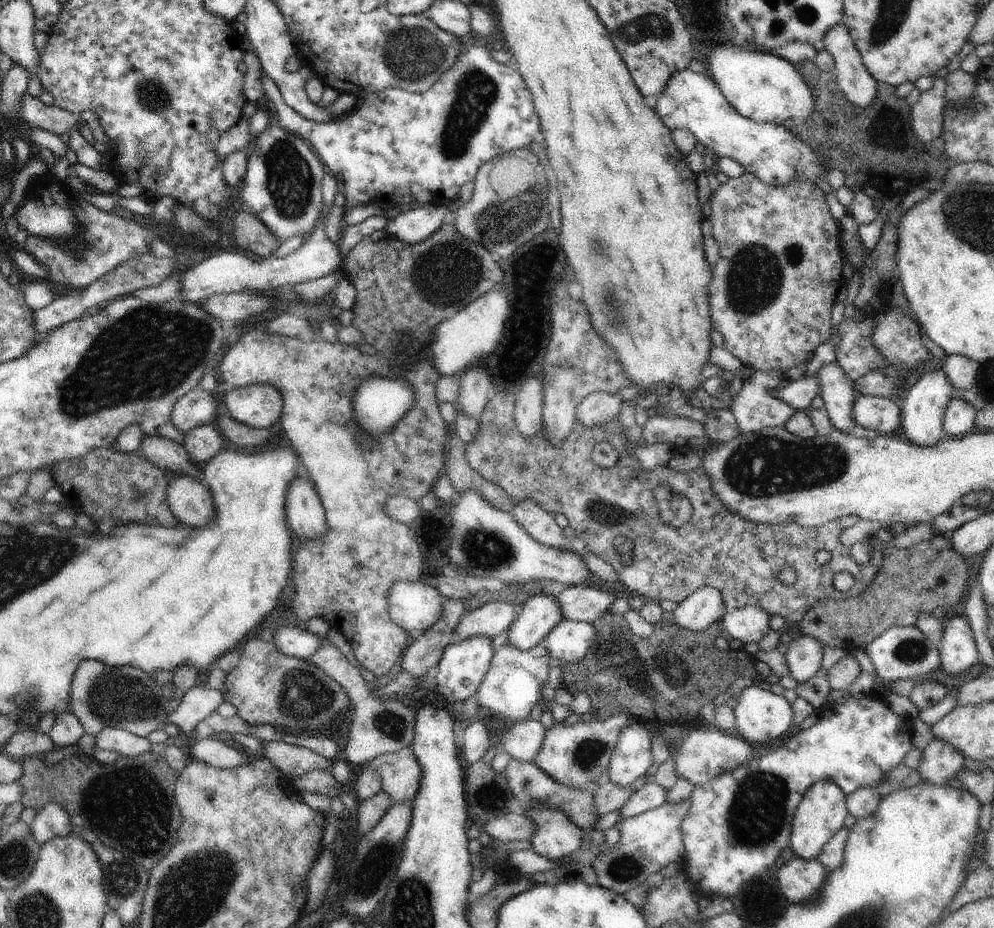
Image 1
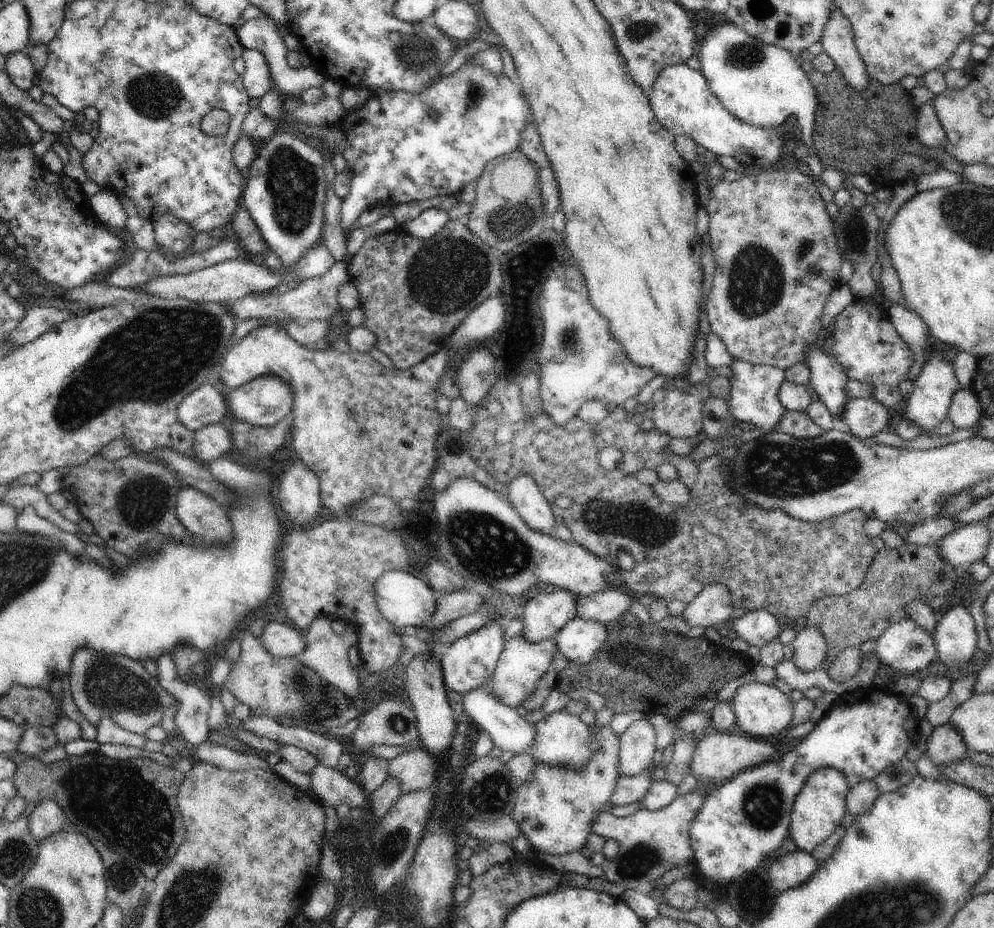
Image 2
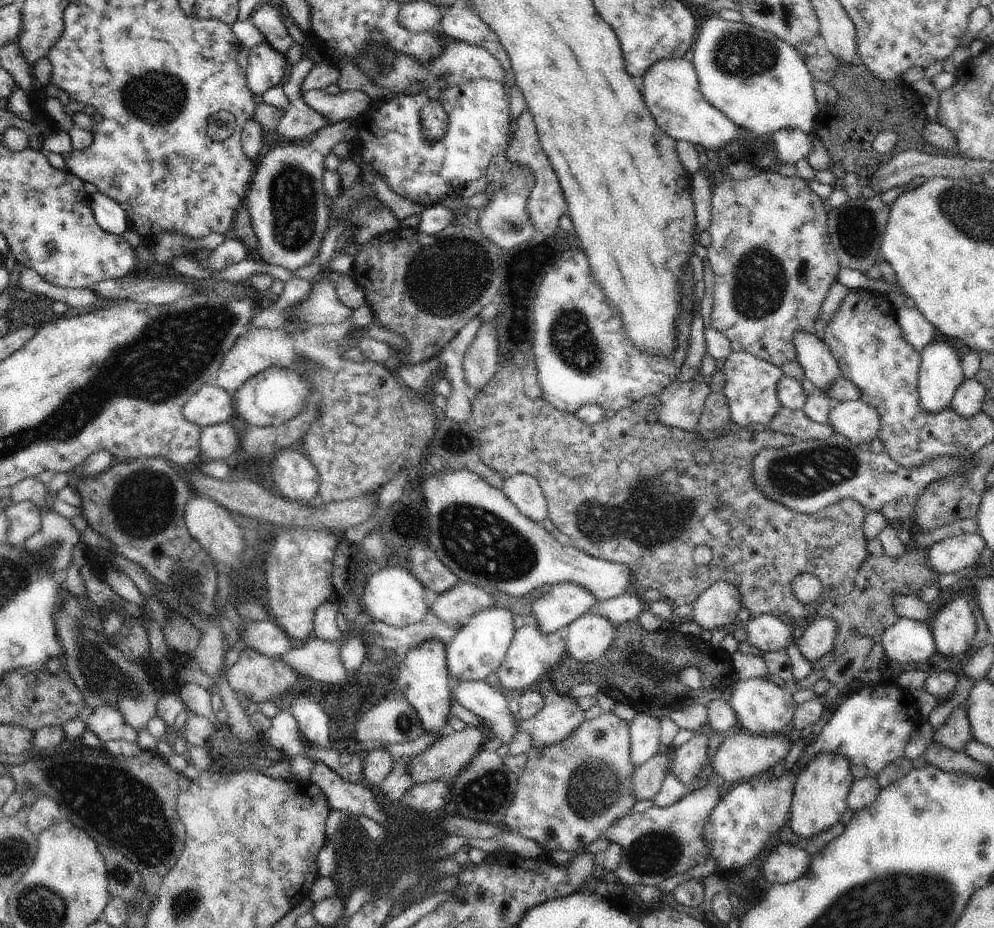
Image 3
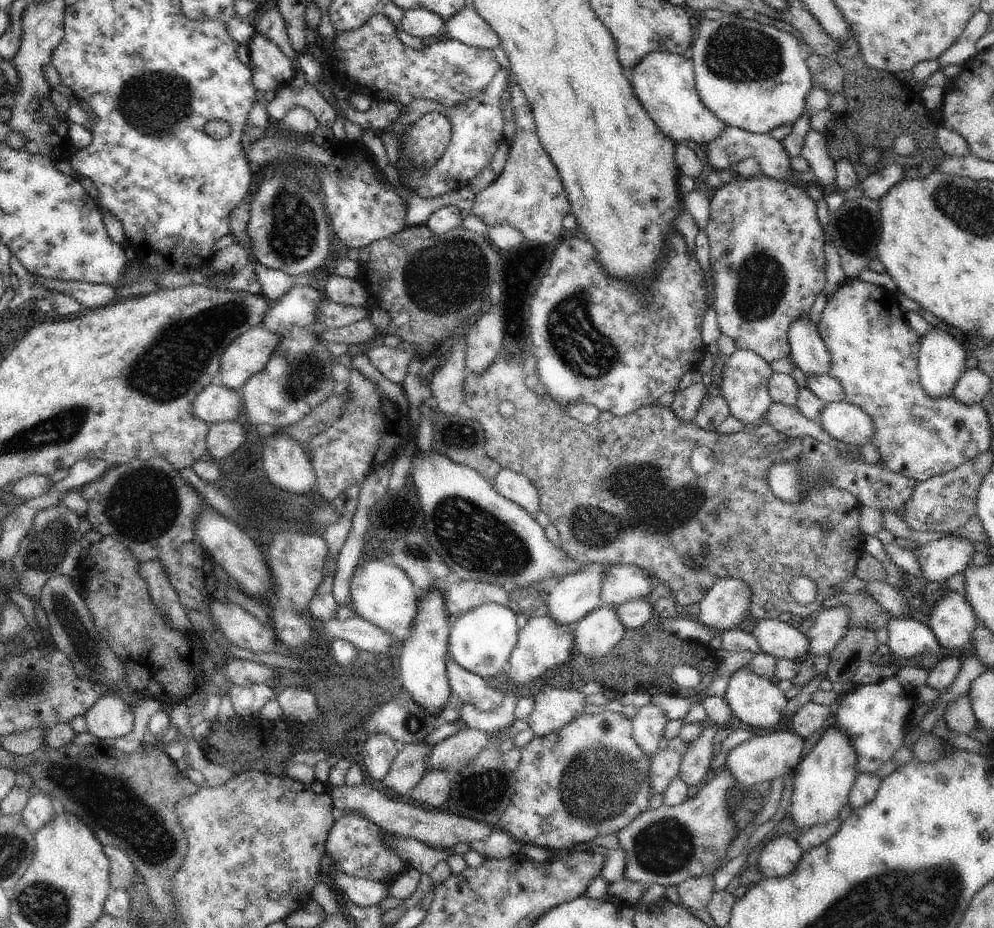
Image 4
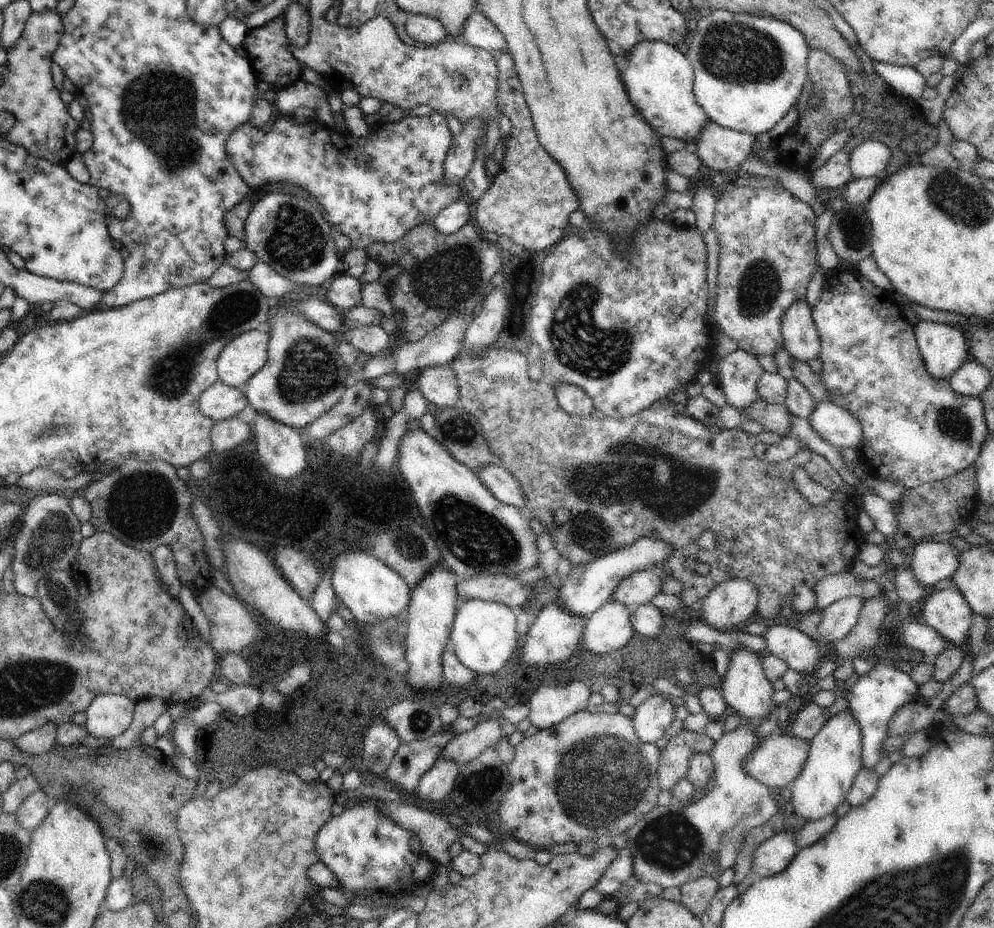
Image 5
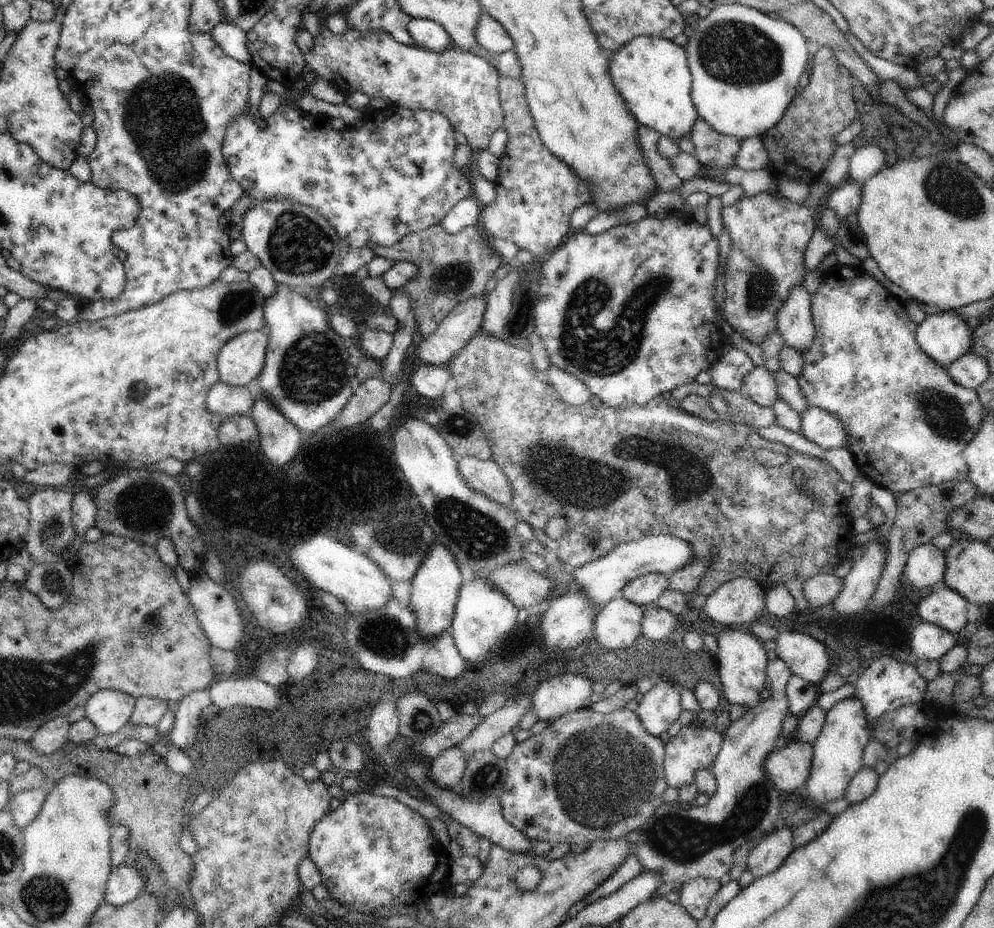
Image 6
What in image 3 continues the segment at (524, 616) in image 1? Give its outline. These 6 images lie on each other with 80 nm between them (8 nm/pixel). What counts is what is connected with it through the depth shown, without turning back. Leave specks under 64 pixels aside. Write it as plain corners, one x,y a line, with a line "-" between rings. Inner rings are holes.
556,583
548,592
538,593
529,621
538,623
543,633
553,633
591,612
597,602
595,594
580,583

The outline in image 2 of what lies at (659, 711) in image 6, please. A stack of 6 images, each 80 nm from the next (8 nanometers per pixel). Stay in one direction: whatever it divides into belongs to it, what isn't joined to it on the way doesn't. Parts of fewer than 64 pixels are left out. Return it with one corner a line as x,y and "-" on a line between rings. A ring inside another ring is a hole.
638,717
621,734
619,748
619,773
622,777
642,772
654,760
657,734
649,718

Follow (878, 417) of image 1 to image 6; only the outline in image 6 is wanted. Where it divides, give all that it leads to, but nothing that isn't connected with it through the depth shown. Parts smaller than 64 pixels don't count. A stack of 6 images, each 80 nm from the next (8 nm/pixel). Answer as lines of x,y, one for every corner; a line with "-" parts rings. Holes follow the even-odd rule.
808,407
800,413
801,433
823,449
842,448
847,441
843,424
826,409

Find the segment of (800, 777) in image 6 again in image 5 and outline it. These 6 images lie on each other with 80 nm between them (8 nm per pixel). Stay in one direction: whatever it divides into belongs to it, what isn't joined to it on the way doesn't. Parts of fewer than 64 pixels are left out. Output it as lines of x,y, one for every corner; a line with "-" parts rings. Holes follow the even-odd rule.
790,732
765,738
761,745
745,759
748,774
770,788
793,786
803,773
810,754
811,742
796,738

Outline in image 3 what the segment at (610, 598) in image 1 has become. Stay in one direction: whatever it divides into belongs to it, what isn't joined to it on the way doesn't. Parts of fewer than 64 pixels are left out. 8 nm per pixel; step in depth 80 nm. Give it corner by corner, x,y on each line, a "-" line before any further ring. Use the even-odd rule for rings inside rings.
640,593
620,595
606,601
598,601
592,614
609,618
616,626
626,622
639,622
640,614
647,609

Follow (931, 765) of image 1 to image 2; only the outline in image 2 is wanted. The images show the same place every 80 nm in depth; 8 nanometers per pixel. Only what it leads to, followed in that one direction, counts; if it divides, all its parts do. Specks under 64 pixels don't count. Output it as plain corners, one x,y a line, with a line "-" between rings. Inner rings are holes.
948,721
934,728
927,742
926,753
939,768
940,765
947,765
964,758
968,749
961,732
953,727
952,721

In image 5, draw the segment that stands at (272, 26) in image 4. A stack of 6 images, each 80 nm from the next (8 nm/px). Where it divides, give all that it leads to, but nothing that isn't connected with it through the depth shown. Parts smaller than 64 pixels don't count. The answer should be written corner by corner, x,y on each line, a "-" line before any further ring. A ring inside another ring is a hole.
378,15
358,28
331,25
326,18
311,20
308,44
301,49
294,46
290,48
304,67
316,70
339,93
354,88
361,97
376,97
398,108
416,108
428,104
443,115
455,116
464,127
472,119
483,117
487,129
490,122
499,115
500,104
497,93
500,86
496,61
498,55
460,40
448,37
439,45
409,45
399,39
395,26
386,17

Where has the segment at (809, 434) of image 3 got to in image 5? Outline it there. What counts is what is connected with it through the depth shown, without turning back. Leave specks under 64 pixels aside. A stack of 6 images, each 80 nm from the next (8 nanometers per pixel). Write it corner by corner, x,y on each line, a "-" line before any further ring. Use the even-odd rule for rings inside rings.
754,401
744,407
740,414
743,420
755,420
766,431
772,431
781,437
790,434
790,418
792,415
788,407
784,405
771,405
764,401

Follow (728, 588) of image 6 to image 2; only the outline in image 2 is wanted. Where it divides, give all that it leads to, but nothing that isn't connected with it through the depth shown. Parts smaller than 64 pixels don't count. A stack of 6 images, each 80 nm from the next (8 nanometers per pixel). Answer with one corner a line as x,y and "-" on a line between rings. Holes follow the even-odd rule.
724,584
705,586
692,602
687,604
683,613
690,626
702,628
728,626
731,620
733,600

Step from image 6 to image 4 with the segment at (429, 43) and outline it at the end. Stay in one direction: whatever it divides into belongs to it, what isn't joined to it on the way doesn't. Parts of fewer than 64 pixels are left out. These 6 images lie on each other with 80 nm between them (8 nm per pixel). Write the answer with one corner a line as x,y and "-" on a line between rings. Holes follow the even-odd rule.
410,9
401,17
401,29
424,42
434,42
445,37
445,22
428,9

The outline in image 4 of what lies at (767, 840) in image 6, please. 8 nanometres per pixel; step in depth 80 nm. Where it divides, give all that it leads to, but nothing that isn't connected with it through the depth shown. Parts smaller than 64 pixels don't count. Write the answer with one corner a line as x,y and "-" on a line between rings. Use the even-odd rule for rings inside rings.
781,835
766,842
757,859
758,870
766,879
788,876
804,854
797,840

